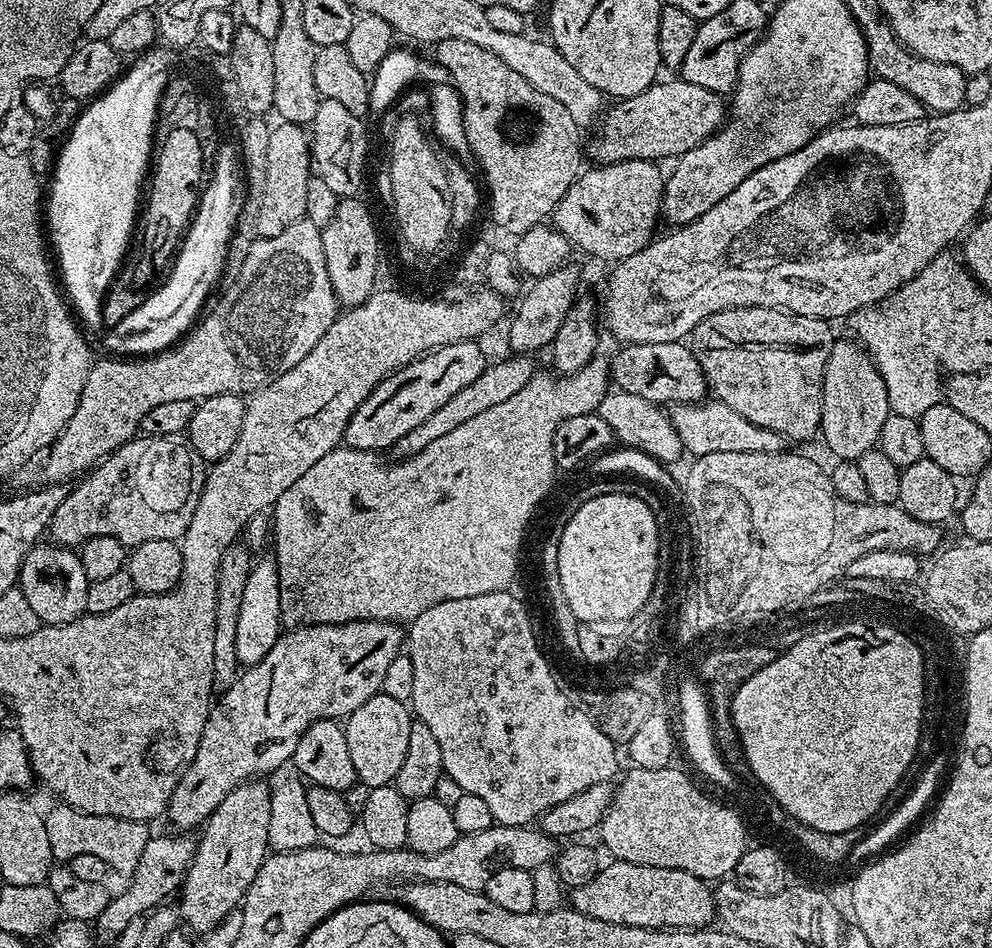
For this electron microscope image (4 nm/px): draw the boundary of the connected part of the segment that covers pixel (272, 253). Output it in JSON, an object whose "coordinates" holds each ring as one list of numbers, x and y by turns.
{"coordinates":[[303,219,282,230,282,234,256,239,250,246,250,254,246,254,246,262,242,262,242,270,227,285,228,293,179,343,143,358,97,359,88,372,86,386,82,386,82,398,78,410,74,410,74,418,70,418,43,457,43,479,68,482,71,476,79,477,95,468,105,456,133,439,142,417,161,402,199,402,223,392,251,394,298,366,298,362,318,346,318,338,330,330,338,315,338,301,326,270,320,234,321,229,311,227,307,219]]}

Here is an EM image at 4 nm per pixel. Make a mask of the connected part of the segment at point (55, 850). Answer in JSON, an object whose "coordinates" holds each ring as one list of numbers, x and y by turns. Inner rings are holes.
{"coordinates":[[63,802,57,808,44,812,46,822,46,839,50,841,53,861,67,862,77,854,95,854,102,858,113,873,123,878,131,878,134,870,138,870,138,862,142,862,142,850,146,850,146,842,150,838,149,825,142,820,127,820,113,816,86,814]]}

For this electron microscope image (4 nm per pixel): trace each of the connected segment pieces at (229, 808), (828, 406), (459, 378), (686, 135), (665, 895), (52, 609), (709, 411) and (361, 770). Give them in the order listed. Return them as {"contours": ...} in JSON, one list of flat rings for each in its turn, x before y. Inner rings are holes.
{"contours":[[[260,778,239,784,218,802,218,810,204,821,196,854,178,889,181,902,178,911,185,929,212,932,232,911,233,915,241,907,246,890,250,890,254,874,258,874,268,859,272,788,264,784,267,783]],[[837,339,824,371,819,435,824,436,825,446,840,460,859,461,862,454,879,445,882,426,889,414,886,382,882,382,872,357,855,339]],[[459,340,446,345,444,348,437,348,422,355,404,368,390,373,360,403,358,410,354,410,354,414,344,431,343,443,354,450,377,454,391,449,392,445,398,442,398,438,402,438,404,434,410,434,410,430,414,430,416,426,422,426,422,422,426,422,426,418,430,418,436,410,446,406,446,402,450,402,450,398,454,398,454,394,458,394,458,390,470,386,470,382,474,382,476,378,484,373,484,369,488,367,490,360,489,357,484,357,484,352,478,345,479,343,476,340]],[[683,78,675,79,661,79,659,82,650,85,642,94,629,96,613,103,616,105,612,109,609,107,599,117,592,141,589,144,587,141,587,159,589,156,592,162,597,165,617,164,627,160,665,162,664,160,670,159,669,161,671,161,673,158,679,158,682,154,698,148,702,142,706,142,713,134,720,131,726,120,725,97,721,93,706,90,702,86,694,86,694,82,686,82]],[[621,860,605,863,593,881,586,882,586,886,571,889,570,906,574,911,590,918,598,918,598,922,657,930,704,930,711,925,708,924,711,920,717,919,713,889,694,874,686,874,686,870,674,870,666,866,642,866,638,862]],[[41,542,26,554,20,567,19,591,23,592,30,610,38,614,41,625,69,624,85,615,86,590,90,581,82,570,79,555,71,547]],[[715,398,699,404,677,404,671,409,672,425,684,442,685,453,693,457,706,454,726,454,726,450,735,452,783,452,786,448,784,437,762,426,754,426,754,422,746,422,742,414,730,410]],[[383,694,371,696,358,710,351,712,343,721,346,746,354,761,356,779,368,788,386,788,395,781,402,761,406,759,406,749,410,743,410,726,414,716,408,704,398,702]]]}

